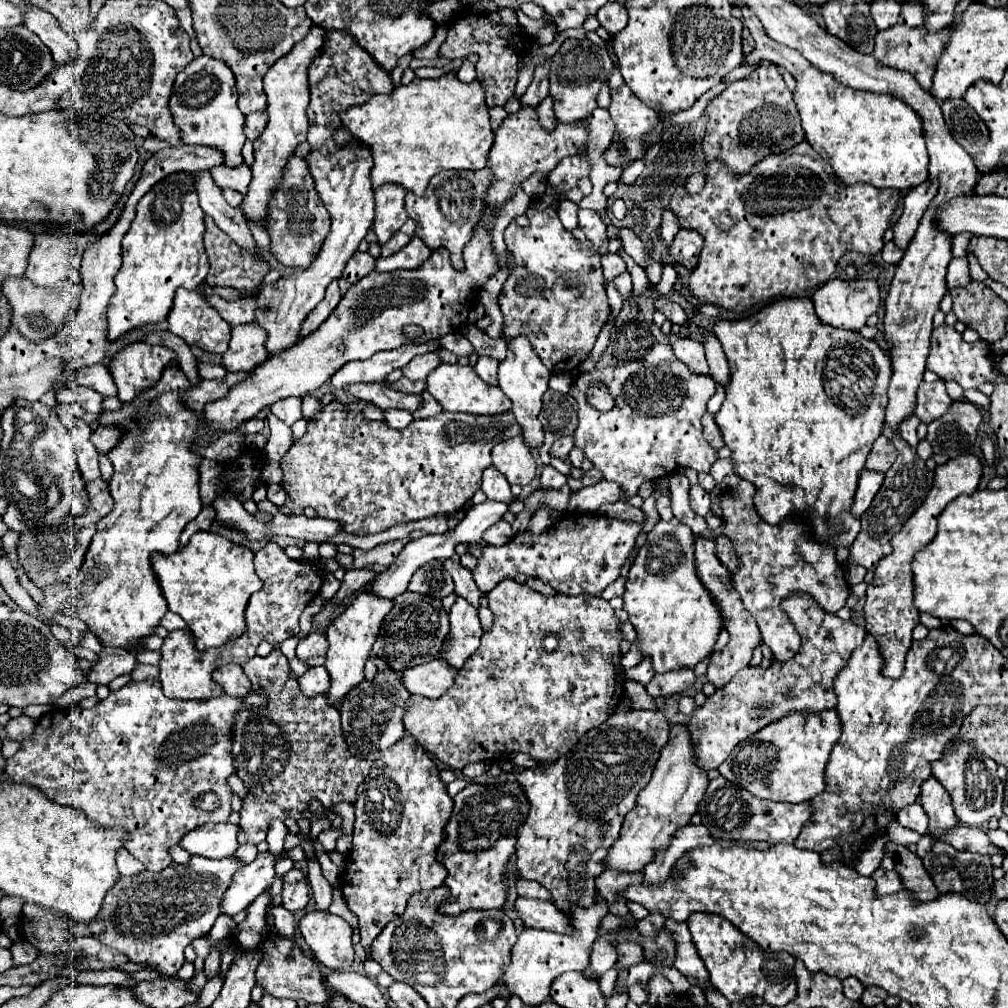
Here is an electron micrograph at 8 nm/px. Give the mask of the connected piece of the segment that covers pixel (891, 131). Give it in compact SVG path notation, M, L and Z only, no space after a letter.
M743 9L743 17L755 39L755 51L745 57L745 65L769 59L795 77L797 87L793 99L801 115L805 139L831 163L843 183L869 183L877 189L893 187L897 191L907 191L927 179L929 155L925 153L925 141L921 141L921 117L917 117L909 105L901 105L901 101L889 95L843 87L833 81L829 73L813 69L797 51L771 41L753 13Z

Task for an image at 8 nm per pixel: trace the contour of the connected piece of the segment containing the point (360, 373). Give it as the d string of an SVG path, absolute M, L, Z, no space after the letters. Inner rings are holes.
M429 341L423 345L403 345L401 349L391 349L389 353L375 353L365 361L349 361L345 363L333 377L331 385L335 389L345 389L351 383L373 383L383 381L393 369L401 369L415 355L423 355L427 351L437 351L437 343Z

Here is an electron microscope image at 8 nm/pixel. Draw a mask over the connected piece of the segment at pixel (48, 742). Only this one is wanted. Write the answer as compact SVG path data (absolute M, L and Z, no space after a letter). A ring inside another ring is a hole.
M157 679L131 681L123 689L111 691L111 695L93 709L71 707L59 721L57 711L41 717L33 737L25 739L21 749L7 759L5 777L9 783L37 787L49 801L75 807L97 825L123 829L125 849L129 849L147 871L161 871L173 863L169 849L179 845L185 833L209 821L229 821L231 789L227 787L227 777L233 773L231 725L233 715L247 705L265 705L265 695L247 695L243 699L221 695L209 701L173 701L163 695ZM203 793L215 793L219 797L219 809L209 813L197 809L193 801Z

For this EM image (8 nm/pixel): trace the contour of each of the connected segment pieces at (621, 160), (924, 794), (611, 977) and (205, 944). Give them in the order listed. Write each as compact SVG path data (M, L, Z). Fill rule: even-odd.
M617 133L613 135L609 147L603 151L603 159L607 161L607 165L611 165L611 167L621 167L621 169L625 169L625 167L629 167L629 165L633 163L633 161L629 159L629 155L627 155L625 145L621 145L621 141L617 141Z
M929 777L927 781L921 783L919 799L921 799L925 813L929 815L929 835L939 837L941 833L945 833L947 829L959 823L953 813L949 793L945 793L943 785L937 783L935 777Z
M609 969L609 971L599 979L599 985L601 985L601 991L603 991L605 997L611 997L613 985L615 985L615 977L617 977L617 971L615 971L615 969Z
M209 935L197 937L197 941L193 941L191 945L193 945L197 957L209 957L209 953L211 953L211 939L209 939Z

